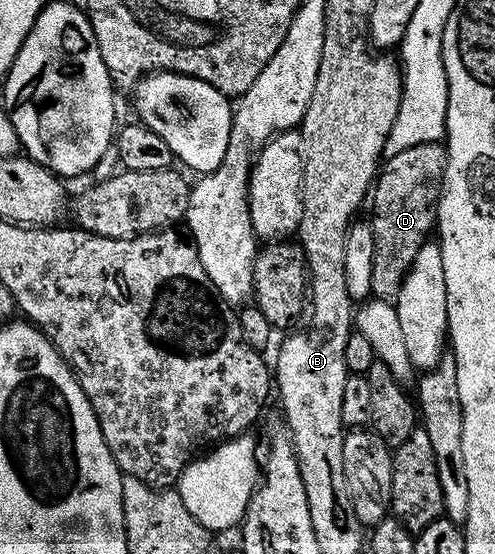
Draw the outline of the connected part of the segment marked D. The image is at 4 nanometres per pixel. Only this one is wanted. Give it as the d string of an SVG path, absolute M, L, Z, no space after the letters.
M420 142L420 146L412 146L409 150L400 150L400 154L385 157L384 163L381 165L380 171L377 173L376 179L372 185L372 204L374 200L374 217L368 220L370 229L374 231L376 238L376 254L372 262L372 293L379 300L393 301L398 295L400 286L404 282L406 272L412 266L412 262L416 258L416 254L420 254L420 246L424 246L431 239L432 233L435 231L438 222L438 199L442 196L442 179L446 173L446 145L442 142Z

